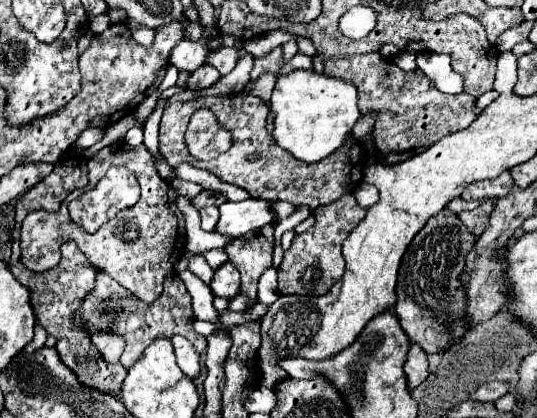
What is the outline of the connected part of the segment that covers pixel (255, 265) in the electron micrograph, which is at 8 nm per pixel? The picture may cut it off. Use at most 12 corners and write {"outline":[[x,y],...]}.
{"outline":[[274,227],[250,231],[224,251],[240,271],[240,295],[256,305],[272,265]]}

